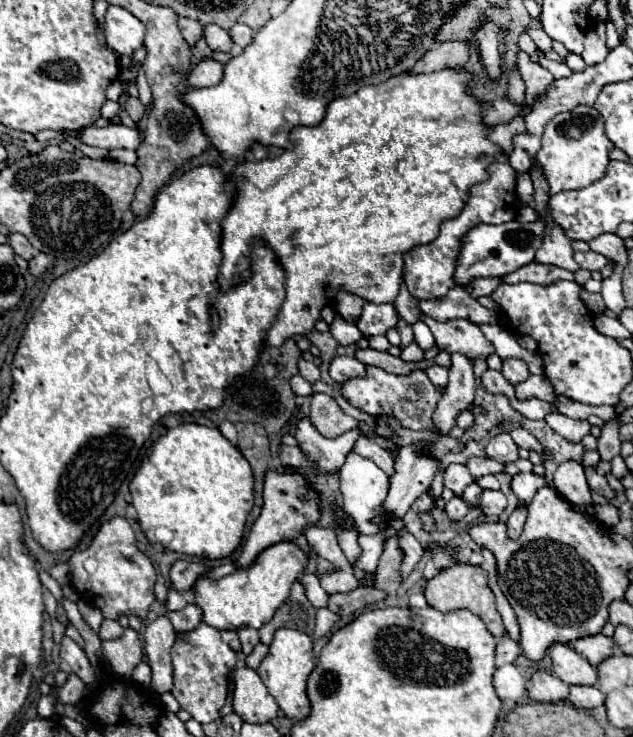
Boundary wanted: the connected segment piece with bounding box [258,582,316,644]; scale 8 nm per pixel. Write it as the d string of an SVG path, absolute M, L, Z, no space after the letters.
M296 582L284 606L278 608L274 618L268 624L264 624L258 632L260 632L262 644L270 644L278 628L292 628L292 630L300 630L312 636L314 626L316 626L316 608L306 600L302 584Z

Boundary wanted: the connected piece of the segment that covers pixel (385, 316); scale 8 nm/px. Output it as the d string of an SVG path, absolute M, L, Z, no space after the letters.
M366 302L362 314L356 318L356 328L366 336L376 336L376 334L386 334L388 328L396 326L396 308L394 304L372 304Z

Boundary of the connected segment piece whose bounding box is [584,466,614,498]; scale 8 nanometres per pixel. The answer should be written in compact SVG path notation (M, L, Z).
M584 466L584 474L586 474L586 480L588 480L588 486L592 492L596 494L602 494L604 498L612 498L614 496L614 490L610 488L608 480L598 472L596 466Z

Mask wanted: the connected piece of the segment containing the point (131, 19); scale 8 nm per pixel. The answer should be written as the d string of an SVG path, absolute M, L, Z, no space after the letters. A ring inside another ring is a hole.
M110 4L106 10L104 36L106 44L116 50L120 56L130 56L142 46L146 26L128 10Z

